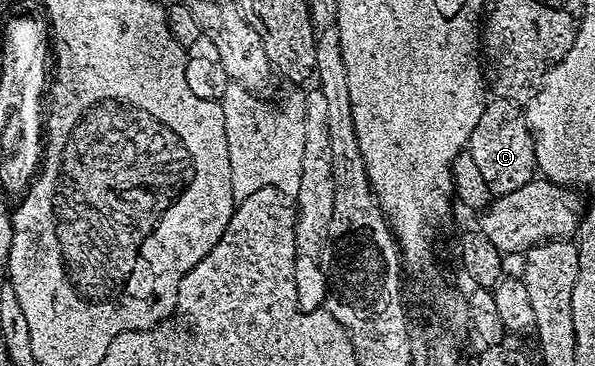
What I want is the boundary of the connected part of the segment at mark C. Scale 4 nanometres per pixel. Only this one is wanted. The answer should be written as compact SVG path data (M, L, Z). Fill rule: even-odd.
M492 99L485 104L482 119L478 119L478 127L474 127L466 151L472 156L474 167L478 167L482 174L486 187L490 187L493 198L510 195L510 191L526 187L526 183L533 181L538 173L536 145L532 141L528 118L510 101Z

